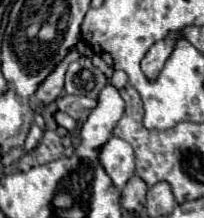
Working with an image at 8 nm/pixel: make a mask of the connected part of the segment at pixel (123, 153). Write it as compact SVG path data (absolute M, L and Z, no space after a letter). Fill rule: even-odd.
M112 137L100 149L100 161L118 189L122 189L134 175L134 151L124 139Z

